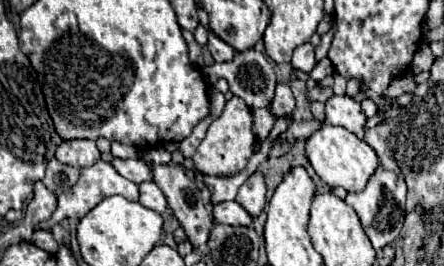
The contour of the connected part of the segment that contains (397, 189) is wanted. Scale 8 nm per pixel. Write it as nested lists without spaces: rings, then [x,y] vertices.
[[[377,167],[375,175],[369,179],[369,183],[363,191],[349,193],[345,197],[345,203],[349,207],[353,207],[355,213],[359,215],[361,225],[375,249],[385,247],[399,235],[403,221],[405,221],[405,195],[407,195],[407,185],[403,181],[403,177],[393,171],[385,171],[383,167]]]

